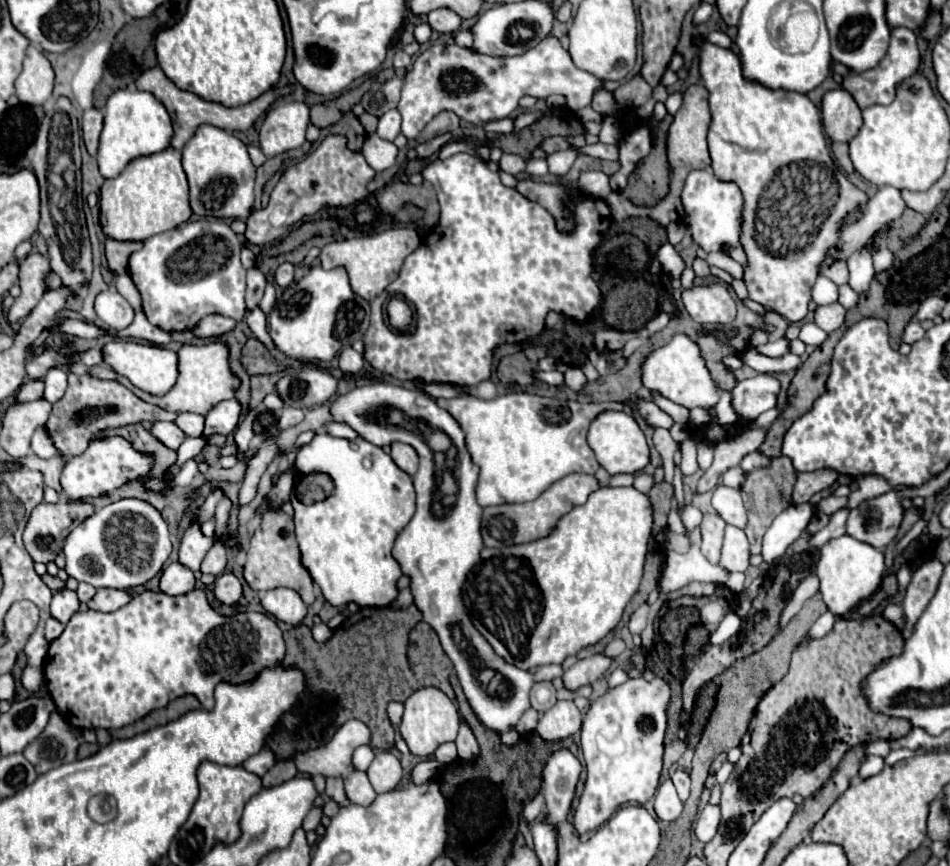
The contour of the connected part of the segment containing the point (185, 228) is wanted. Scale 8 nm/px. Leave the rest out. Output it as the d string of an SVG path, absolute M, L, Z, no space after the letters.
M206 218L188 220L178 228L148 238L142 250L130 256L128 272L138 292L142 294L142 306L146 318L150 320L150 324L166 332L192 330L208 314L222 314L240 320L246 312L246 304L244 304L246 270L240 264L240 240L226 222L216 222Z

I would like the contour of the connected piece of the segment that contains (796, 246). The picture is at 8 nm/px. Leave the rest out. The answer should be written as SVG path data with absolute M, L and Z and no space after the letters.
M702 42L700 44L700 74L704 80L704 86L710 92L710 112L712 112L712 122L710 122L710 130L708 130L708 150L710 150L710 158L712 158L712 170L716 174L718 180L722 182L734 182L740 190L742 190L742 248L746 252L748 264L744 266L744 284L748 288L748 296L762 304L768 310L774 310L778 314L782 314L788 322L800 322L806 314L808 314L808 302L810 302L810 292L812 286L816 282L816 276L820 272L822 262L828 258L828 250L832 246L838 244L840 240L840 232L846 226L846 218L850 212L854 212L856 208L864 208L868 204L868 194L862 192L858 186L854 186L844 174L842 170L834 164L828 144L826 144L826 136L824 136L824 128L822 128L822 118L818 108L808 100L808 96L804 94L796 94L796 92L786 92L786 90L770 90L766 86L760 86L756 82L748 82L742 76L742 66L740 60L734 52L714 46L710 42Z

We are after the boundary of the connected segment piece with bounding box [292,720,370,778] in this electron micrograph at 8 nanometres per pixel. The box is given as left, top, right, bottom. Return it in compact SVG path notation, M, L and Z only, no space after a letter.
M348 720L336 730L328 744L314 750L304 750L302 754L294 754L292 760L298 772L346 778L354 772L352 752L362 744L370 744L368 726L360 720Z

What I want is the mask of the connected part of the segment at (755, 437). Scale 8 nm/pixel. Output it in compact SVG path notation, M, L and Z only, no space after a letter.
M748 430L748 432L736 434L734 438L726 438L722 442L716 442L714 462L702 474L702 478L698 480L696 494L704 494L708 490L714 490L716 488L716 482L720 480L720 476L724 472L728 472L730 468L738 466L740 460L746 454L758 450L758 446L764 442L764 436L766 436L766 430Z

